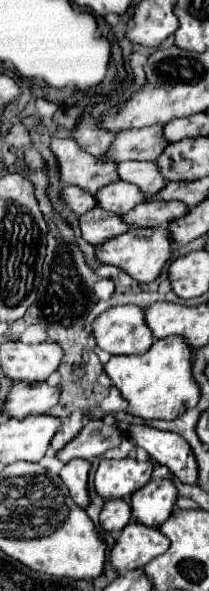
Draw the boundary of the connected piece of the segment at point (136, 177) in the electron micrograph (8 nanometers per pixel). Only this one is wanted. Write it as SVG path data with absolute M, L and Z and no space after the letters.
M121 162L119 176L125 182L137 184L147 196L155 196L165 188L165 178L155 162Z

